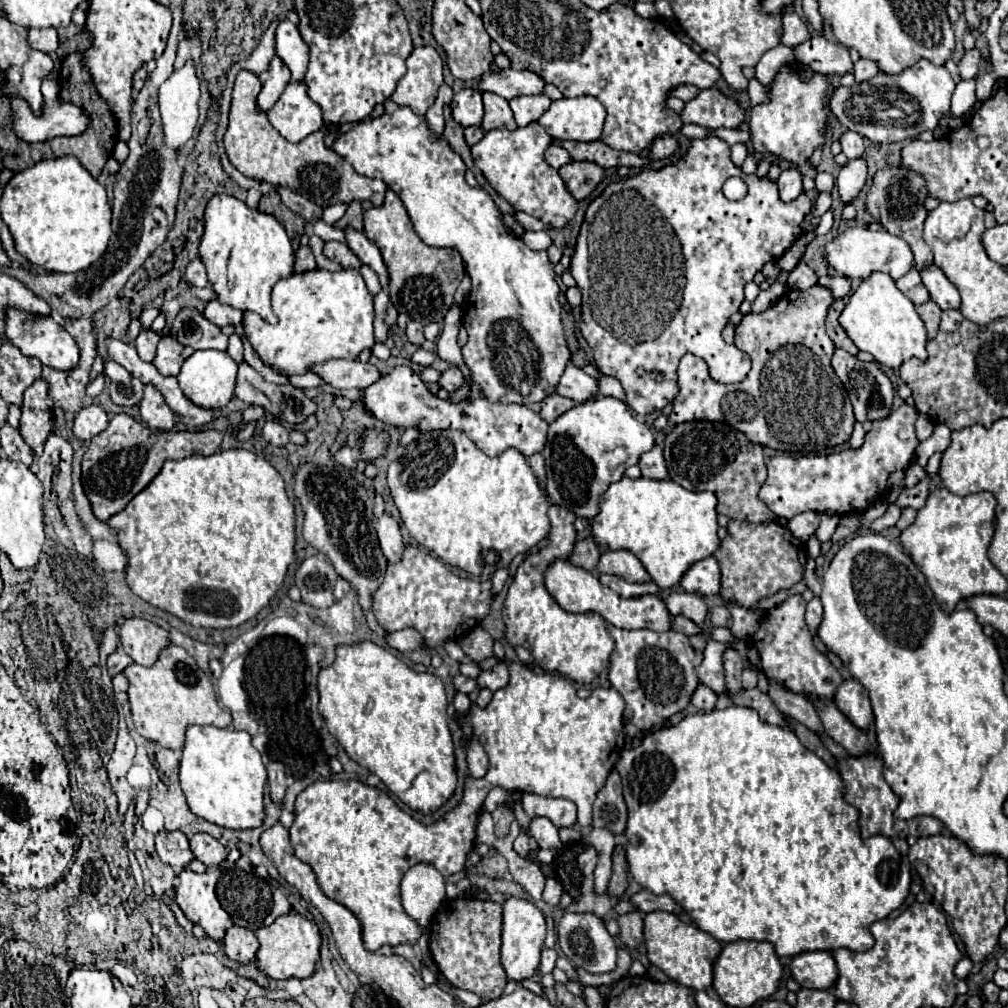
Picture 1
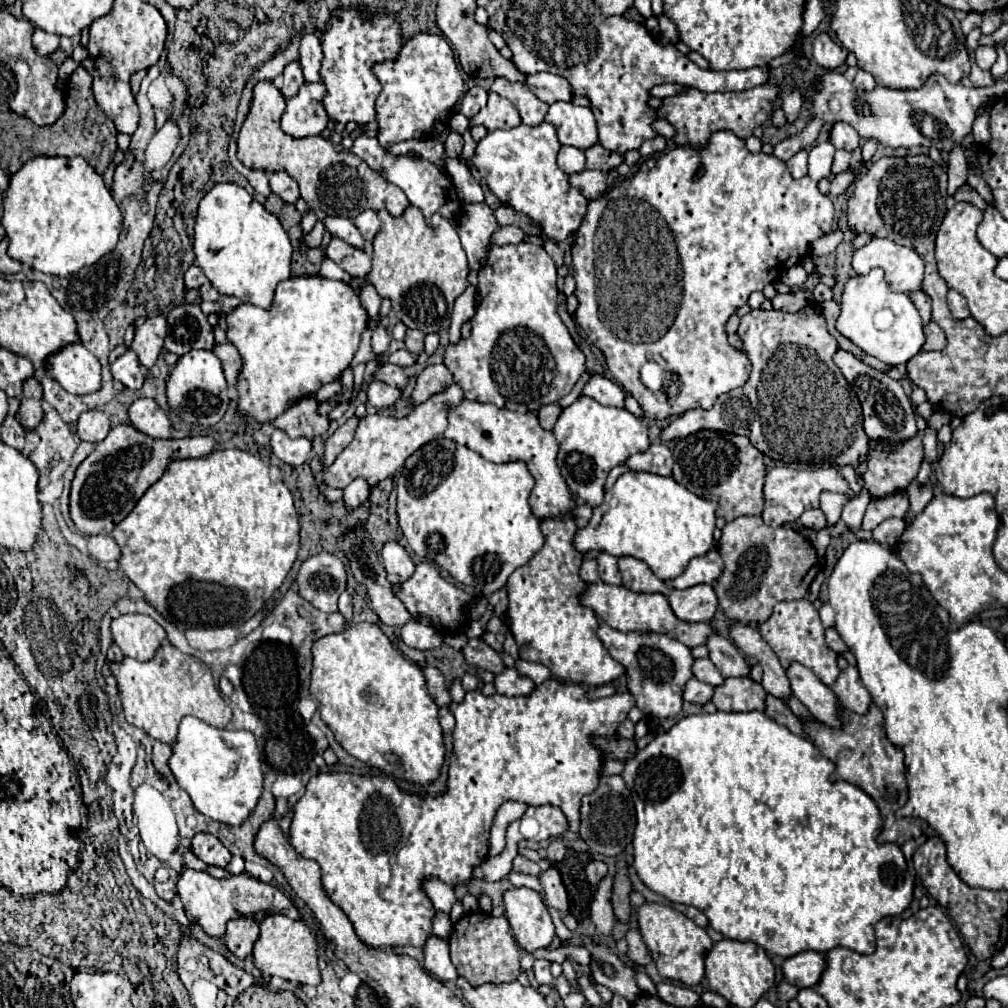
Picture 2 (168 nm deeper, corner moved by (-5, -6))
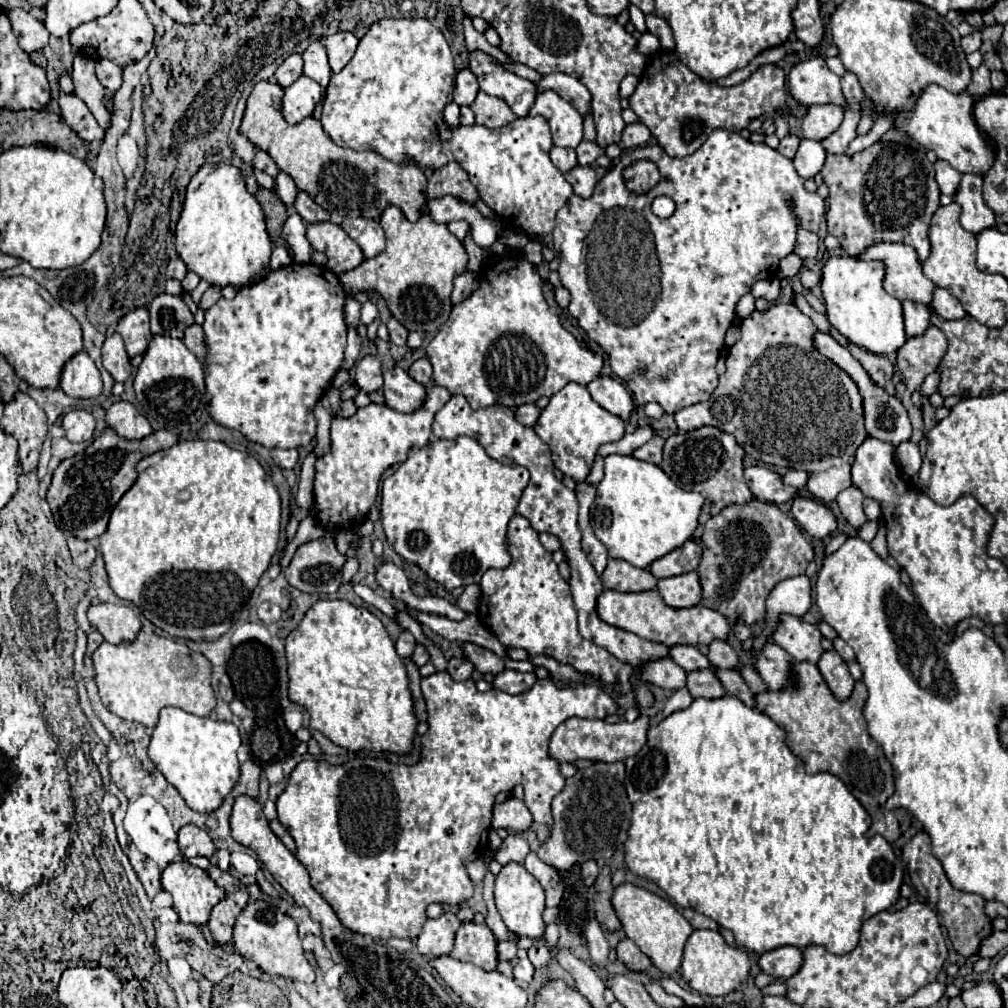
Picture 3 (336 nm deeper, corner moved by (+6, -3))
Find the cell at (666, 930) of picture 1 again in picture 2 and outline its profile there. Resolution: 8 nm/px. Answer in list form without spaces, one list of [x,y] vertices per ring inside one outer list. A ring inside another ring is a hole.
[[[645,902],[637,908],[637,922],[639,932],[649,946],[653,960],[657,964],[657,970],[663,978],[681,980],[687,986],[699,984],[705,978],[705,954],[711,950],[713,940],[705,932],[705,928],[699,928],[691,918],[677,912],[675,908],[667,904],[657,902]]]

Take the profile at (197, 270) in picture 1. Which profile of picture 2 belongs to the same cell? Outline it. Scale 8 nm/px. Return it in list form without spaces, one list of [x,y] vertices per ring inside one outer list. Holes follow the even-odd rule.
[[[197,264],[189,266],[189,270],[185,272],[185,288],[187,290],[189,288],[203,288],[205,284],[207,284],[207,276],[203,274],[203,270]]]

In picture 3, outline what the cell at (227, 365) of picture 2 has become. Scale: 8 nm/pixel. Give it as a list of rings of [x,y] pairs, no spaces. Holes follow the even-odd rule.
[[[190,325],[184,333],[184,345],[204,363],[206,355],[208,355],[208,347],[204,345],[204,331],[200,325]]]

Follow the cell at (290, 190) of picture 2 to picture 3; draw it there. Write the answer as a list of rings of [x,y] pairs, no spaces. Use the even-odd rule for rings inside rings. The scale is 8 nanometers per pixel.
[[[256,149],[256,157],[254,157],[254,167],[268,173],[270,177],[276,177],[280,173],[280,169],[276,167],[276,163],[272,161],[272,157],[260,149]]]

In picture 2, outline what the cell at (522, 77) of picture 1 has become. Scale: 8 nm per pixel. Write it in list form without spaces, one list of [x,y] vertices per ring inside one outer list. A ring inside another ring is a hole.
[[[537,72],[533,76],[527,76],[525,84],[535,92],[535,96],[539,96],[539,100],[547,104],[555,104],[559,100],[571,102],[575,96],[571,84],[563,76],[551,72]]]

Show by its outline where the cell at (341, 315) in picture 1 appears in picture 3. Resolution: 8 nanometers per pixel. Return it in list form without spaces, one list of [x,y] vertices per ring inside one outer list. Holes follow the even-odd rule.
[[[314,263],[288,265],[270,271],[252,287],[240,289],[232,301],[220,299],[206,311],[204,333],[208,345],[206,391],[210,395],[210,415],[218,425],[240,431],[248,441],[264,447],[300,447],[316,435],[312,417],[314,403],[324,395],[344,359],[346,293],[328,267]]]

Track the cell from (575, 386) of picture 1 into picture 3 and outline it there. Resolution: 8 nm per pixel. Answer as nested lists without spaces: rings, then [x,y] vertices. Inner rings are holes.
[[[596,377],[594,381],[590,381],[586,385],[586,389],[590,391],[592,399],[604,407],[606,411],[622,417],[622,419],[628,419],[632,409],[634,409],[634,403],[632,403],[632,397],[630,393],[626,391],[624,383],[620,383],[618,379],[612,379],[612,377]]]

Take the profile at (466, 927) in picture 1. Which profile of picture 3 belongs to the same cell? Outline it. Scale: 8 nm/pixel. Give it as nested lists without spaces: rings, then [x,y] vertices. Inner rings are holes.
[[[466,921],[456,931],[454,949],[450,955],[456,961],[468,961],[484,971],[496,971],[498,941],[488,925]]]

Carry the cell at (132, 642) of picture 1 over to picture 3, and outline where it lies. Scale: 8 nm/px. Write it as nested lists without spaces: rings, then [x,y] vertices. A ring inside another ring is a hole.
[[[98,603],[88,609],[88,619],[102,637],[112,645],[122,645],[136,639],[136,633],[142,629],[140,617],[124,607],[112,603]]]

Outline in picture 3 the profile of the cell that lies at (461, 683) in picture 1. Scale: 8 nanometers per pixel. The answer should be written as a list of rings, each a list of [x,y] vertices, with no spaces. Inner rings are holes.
[[[452,657],[448,661],[448,673],[454,681],[466,681],[472,673],[472,663],[468,659],[460,659],[460,657]]]

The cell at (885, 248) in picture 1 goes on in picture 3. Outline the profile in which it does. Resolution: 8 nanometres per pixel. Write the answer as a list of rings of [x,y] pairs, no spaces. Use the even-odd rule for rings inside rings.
[[[874,243],[856,255],[858,261],[880,261],[886,269],[884,289],[896,299],[928,305],[932,301],[934,283],[922,273],[916,251],[904,243]]]

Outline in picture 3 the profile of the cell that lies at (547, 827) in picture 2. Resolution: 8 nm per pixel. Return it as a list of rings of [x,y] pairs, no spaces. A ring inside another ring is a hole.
[[[510,797],[500,805],[494,805],[494,817],[492,827],[494,829],[506,829],[508,833],[526,833],[532,825],[532,813],[524,805],[522,799]]]

